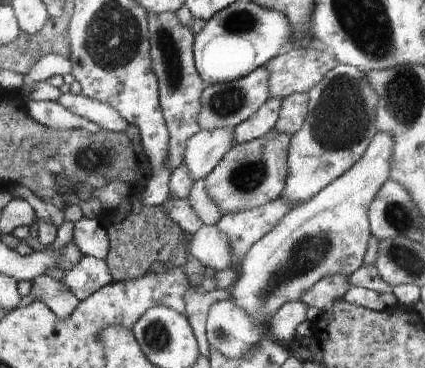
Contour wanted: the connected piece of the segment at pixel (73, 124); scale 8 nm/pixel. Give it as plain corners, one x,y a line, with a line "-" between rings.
29,100
25,101
25,109
28,116
31,116
36,122
51,129
58,129
59,131
82,129
93,135
103,130
103,128
92,121
86,120
82,116
74,114
63,106
60,106
57,101
36,102

